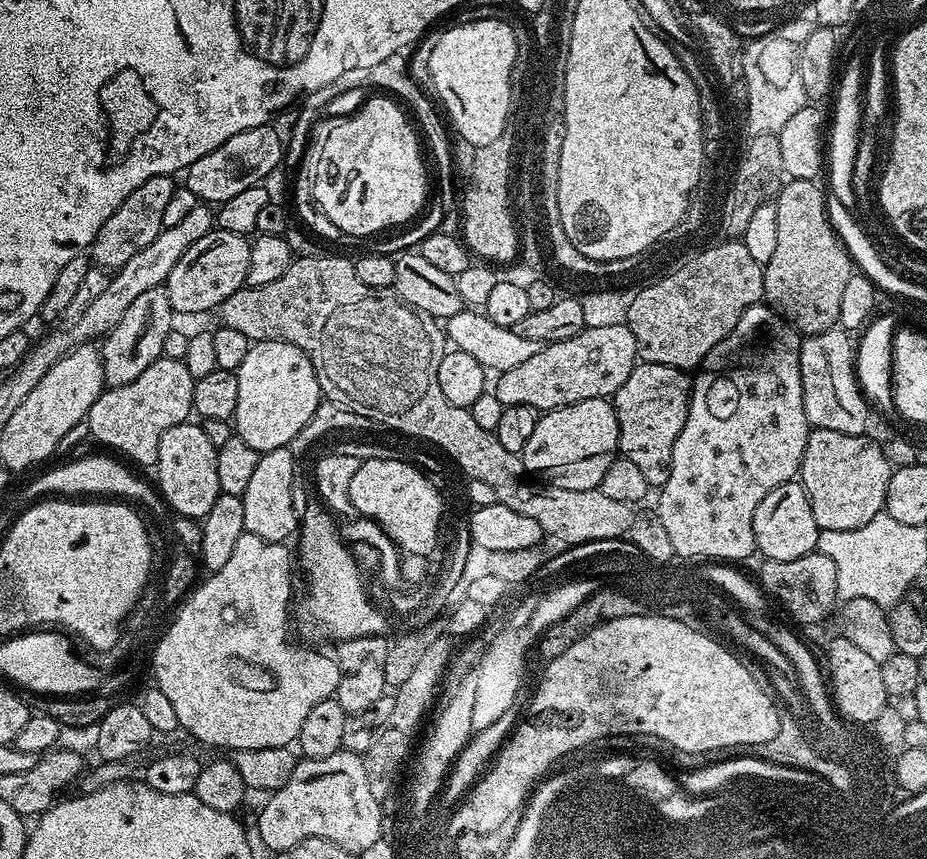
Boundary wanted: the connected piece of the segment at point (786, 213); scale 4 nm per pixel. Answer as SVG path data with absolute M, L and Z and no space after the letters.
M789 179L774 197L778 210L778 242L764 269L764 300L797 333L822 334L837 327L842 289L854 271L854 261L828 221L829 201L816 180Z

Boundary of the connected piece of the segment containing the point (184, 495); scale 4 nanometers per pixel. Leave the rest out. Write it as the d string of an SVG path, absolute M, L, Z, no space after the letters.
M192 423L170 426L170 430L162 434L158 442L158 458L154 471L157 480L155 483L167 507L176 516L189 516L192 520L200 520L210 514L210 506L214 506L221 490L218 486L217 448L212 445L210 438L206 438L203 427L199 423Z

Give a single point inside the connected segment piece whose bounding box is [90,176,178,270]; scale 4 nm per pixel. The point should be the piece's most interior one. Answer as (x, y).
(136, 223)

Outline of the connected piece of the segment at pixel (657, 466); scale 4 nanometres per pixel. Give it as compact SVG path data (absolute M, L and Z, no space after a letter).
M637 363L630 378L618 386L611 401L618 418L619 455L638 466L649 489L663 488L666 478L670 478L674 442L678 442L678 434L682 434L682 426L686 426L688 407L692 401L689 373L661 364Z

